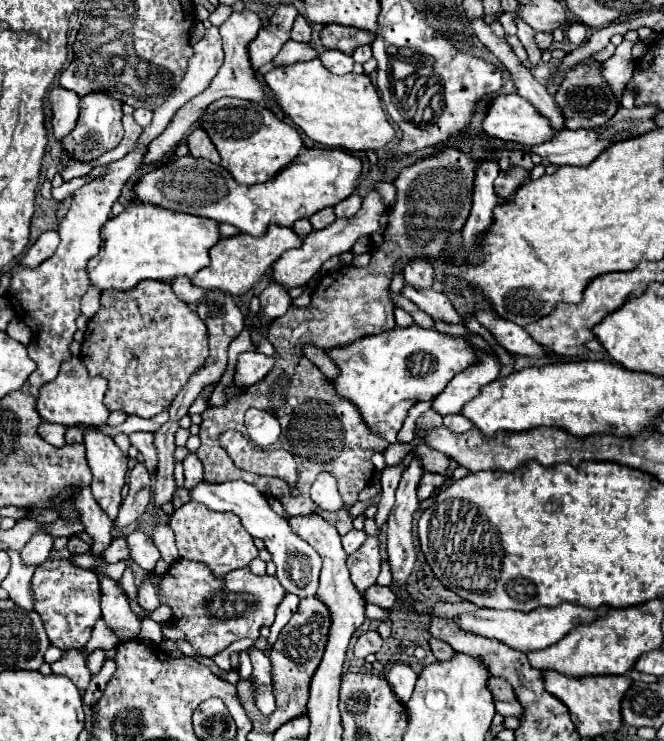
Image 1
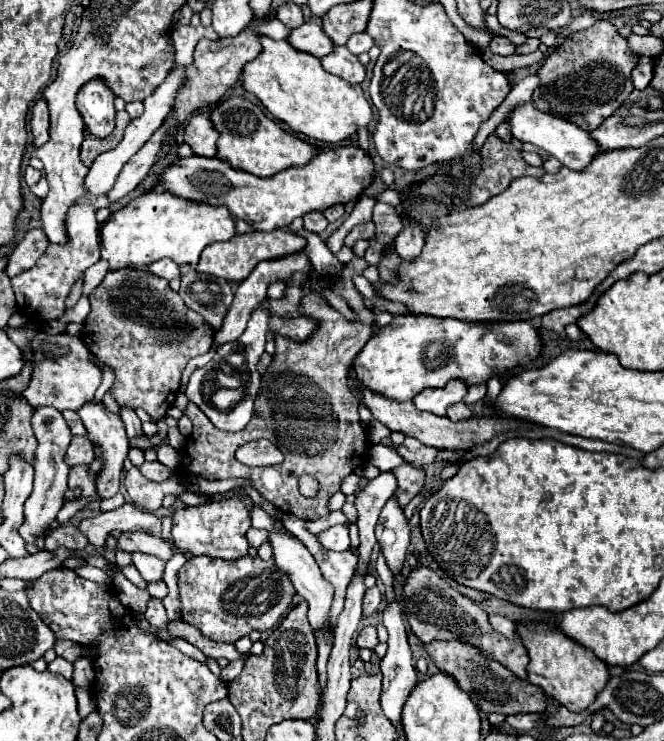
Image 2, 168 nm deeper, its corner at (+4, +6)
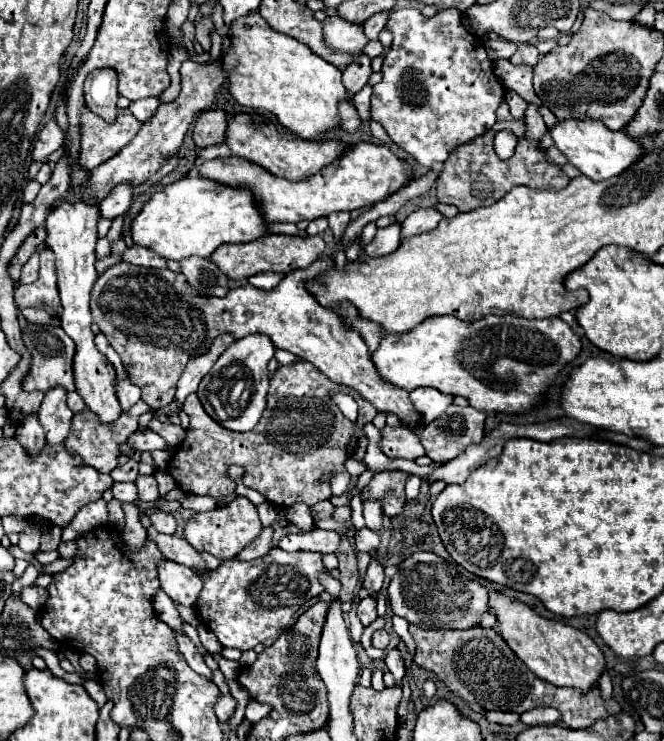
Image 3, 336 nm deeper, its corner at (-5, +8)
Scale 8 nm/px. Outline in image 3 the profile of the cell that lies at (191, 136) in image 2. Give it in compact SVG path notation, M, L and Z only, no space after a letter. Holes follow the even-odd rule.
M221 109L203 111L193 127L193 141L197 147L209 147L225 141L227 131L227 115Z

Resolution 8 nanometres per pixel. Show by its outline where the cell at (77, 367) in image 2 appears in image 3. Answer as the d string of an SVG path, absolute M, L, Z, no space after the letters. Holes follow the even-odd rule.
M29 323L23 331L21 331L21 339L27 347L27 351L31 353L31 369L29 369L29 377L25 377L25 381L21 383L21 387L25 391L49 391L55 385L63 385L67 391L75 391L75 383L73 383L73 355L75 355L75 347L73 341L69 339L69 335L63 333L61 327L53 327L53 325L37 325L37 323Z

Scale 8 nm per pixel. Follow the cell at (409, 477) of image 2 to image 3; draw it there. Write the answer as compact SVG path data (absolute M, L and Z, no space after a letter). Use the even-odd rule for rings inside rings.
M381 471L375 473L373 479L363 487L361 501L379 501L385 517L401 515L405 507L405 477L403 471Z

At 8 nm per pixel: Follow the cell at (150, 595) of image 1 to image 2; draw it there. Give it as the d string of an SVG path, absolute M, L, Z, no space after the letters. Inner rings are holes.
M152 597L152 599L148 601L148 607L146 607L146 613L144 613L144 615L146 615L146 619L158 629L158 637L164 639L164 641L168 641L168 639L170 639L170 633L166 631L168 617L166 617L166 609L164 609L162 599Z

